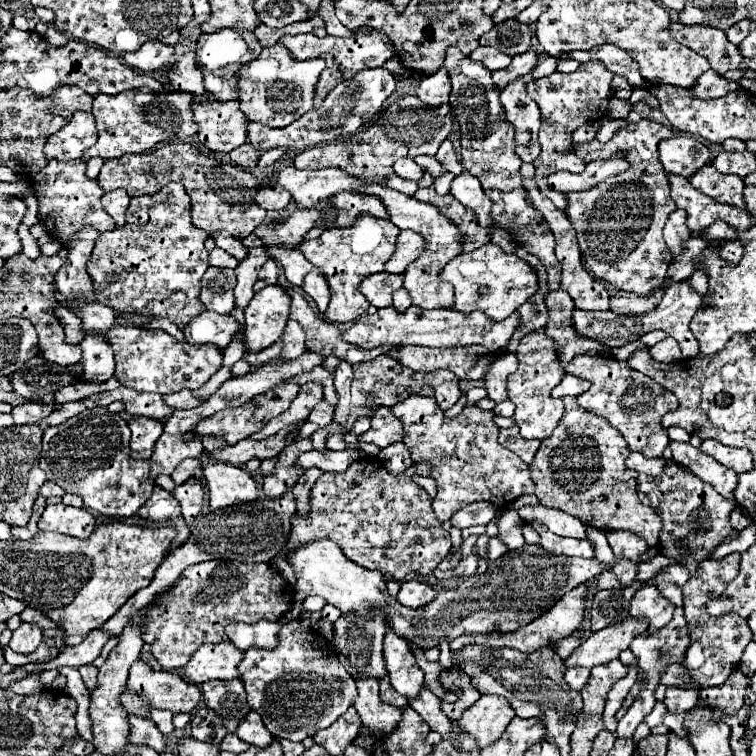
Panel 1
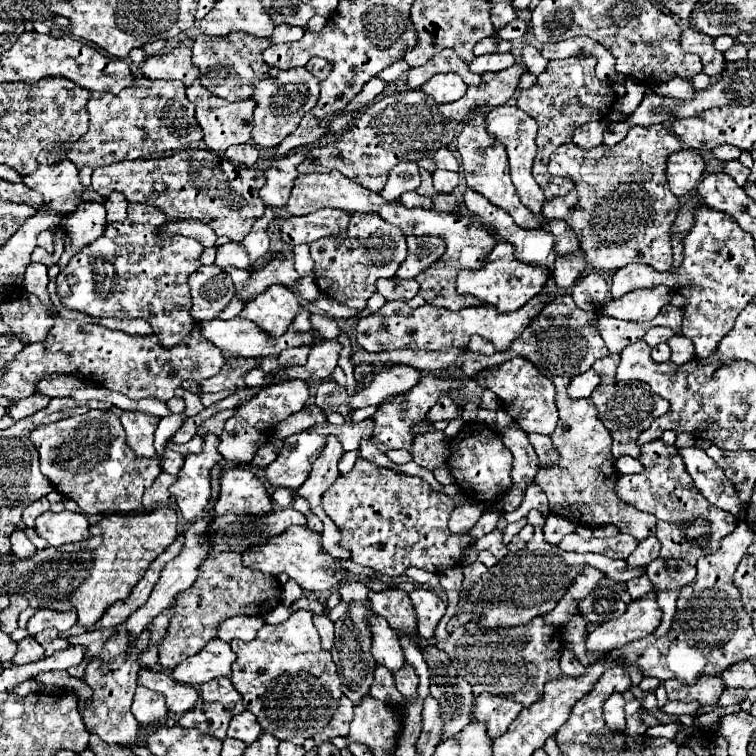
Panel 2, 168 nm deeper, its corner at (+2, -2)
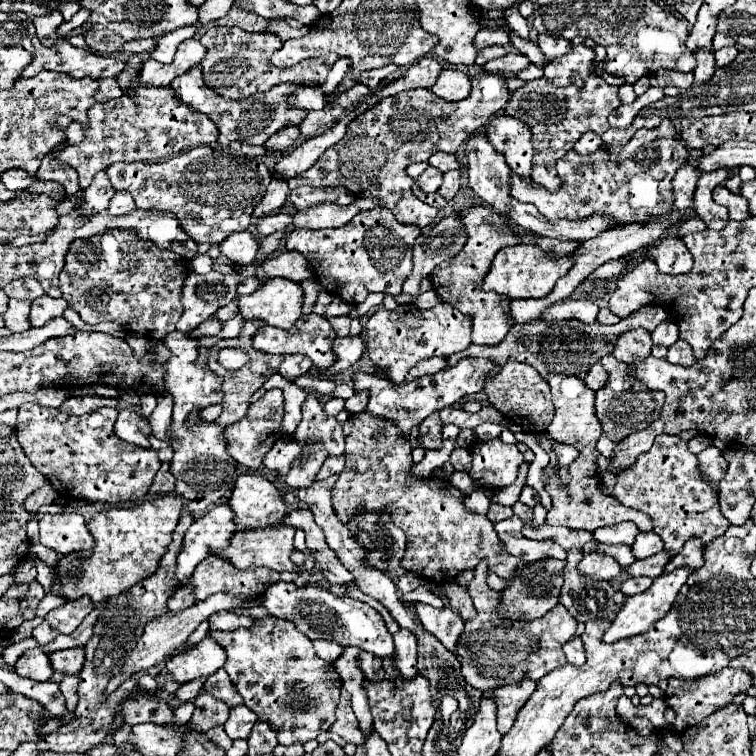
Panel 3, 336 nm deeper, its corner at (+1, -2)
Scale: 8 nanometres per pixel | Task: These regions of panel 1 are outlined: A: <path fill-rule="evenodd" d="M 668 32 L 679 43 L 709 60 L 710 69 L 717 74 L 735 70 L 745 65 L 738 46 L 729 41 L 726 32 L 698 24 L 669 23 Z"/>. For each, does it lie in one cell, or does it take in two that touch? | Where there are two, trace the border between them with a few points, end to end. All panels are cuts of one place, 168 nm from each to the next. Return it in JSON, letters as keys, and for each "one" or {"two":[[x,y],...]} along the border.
{"A":"one"}

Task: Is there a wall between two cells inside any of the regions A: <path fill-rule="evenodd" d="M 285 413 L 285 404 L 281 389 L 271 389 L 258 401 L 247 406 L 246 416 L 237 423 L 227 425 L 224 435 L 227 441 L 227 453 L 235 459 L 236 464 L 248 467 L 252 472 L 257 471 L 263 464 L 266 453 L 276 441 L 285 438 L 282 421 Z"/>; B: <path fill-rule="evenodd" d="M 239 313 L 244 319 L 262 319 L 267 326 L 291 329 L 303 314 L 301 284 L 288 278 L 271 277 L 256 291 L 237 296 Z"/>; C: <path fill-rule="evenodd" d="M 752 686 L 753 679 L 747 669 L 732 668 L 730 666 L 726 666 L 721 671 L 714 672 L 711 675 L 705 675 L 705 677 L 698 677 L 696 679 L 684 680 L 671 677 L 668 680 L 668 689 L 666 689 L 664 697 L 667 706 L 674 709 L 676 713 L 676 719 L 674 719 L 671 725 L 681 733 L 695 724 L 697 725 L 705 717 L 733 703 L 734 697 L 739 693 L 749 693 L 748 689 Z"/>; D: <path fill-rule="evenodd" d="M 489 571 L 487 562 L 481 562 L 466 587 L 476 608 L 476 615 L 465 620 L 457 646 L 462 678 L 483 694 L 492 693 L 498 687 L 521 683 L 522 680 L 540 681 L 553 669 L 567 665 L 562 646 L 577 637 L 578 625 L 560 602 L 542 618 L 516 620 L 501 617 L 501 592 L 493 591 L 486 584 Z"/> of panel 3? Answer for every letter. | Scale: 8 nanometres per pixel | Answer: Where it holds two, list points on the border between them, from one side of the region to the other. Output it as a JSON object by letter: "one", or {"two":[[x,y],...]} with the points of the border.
{"A":"one","B":"one","C":"one","D":"one"}

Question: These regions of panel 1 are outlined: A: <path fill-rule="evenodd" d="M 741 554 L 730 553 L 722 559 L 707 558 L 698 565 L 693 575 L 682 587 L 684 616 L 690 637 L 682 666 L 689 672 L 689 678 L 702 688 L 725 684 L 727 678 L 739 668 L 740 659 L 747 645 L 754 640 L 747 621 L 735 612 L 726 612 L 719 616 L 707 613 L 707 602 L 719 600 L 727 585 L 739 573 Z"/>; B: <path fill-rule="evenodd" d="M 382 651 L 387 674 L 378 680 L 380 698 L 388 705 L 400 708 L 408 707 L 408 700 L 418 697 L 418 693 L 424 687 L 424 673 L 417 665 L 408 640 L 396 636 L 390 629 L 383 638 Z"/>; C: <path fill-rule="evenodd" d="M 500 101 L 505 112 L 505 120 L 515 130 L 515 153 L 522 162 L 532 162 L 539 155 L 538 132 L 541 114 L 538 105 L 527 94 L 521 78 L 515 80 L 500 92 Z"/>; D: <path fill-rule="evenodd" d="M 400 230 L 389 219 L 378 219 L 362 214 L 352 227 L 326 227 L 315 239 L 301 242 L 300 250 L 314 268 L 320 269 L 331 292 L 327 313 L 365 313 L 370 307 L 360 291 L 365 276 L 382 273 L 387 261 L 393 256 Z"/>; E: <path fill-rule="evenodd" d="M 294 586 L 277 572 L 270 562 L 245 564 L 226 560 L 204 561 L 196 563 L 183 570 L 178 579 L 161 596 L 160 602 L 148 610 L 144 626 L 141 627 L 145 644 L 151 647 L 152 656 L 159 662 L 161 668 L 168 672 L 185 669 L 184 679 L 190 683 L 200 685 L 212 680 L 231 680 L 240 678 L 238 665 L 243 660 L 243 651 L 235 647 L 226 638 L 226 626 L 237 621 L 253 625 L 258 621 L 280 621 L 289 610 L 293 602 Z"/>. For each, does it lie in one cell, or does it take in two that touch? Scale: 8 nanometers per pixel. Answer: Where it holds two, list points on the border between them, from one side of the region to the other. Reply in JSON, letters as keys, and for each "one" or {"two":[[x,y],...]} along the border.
{"A":"one","B":{"two":[[387,673],[387,679],[391,687],[408,699]]},"C":"one","D":"one","E":{"two":[[226,639],[215,643],[204,643],[188,659],[184,667]]}}

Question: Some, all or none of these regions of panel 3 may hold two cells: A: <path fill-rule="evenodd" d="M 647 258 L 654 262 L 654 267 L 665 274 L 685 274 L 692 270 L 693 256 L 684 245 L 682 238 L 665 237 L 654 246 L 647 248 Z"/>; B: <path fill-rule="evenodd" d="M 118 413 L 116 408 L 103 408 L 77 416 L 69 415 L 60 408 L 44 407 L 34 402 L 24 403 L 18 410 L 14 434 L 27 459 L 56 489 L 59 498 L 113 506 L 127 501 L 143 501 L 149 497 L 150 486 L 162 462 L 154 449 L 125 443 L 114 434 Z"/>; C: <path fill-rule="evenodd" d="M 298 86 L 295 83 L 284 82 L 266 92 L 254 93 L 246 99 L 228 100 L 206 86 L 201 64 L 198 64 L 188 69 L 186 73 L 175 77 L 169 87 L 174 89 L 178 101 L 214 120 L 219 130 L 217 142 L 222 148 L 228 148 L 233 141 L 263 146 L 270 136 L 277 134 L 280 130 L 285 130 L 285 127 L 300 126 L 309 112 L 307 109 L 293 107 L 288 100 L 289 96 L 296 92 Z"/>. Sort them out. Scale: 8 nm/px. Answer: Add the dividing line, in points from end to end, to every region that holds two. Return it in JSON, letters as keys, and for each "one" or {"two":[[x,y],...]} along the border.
{"A":"one","B":"one","C":"one"}

